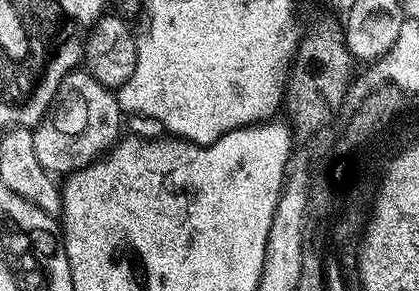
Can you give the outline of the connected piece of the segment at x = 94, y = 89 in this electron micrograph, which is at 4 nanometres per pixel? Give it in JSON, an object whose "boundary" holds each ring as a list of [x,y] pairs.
{"boundary":[[[75,69],[67,73],[58,86],[58,97],[33,128],[32,146],[36,149],[36,161],[44,169],[58,177],[65,177],[79,167],[87,167],[118,141],[124,127],[124,112],[118,106],[117,94],[111,88],[100,85],[90,72]]]}

